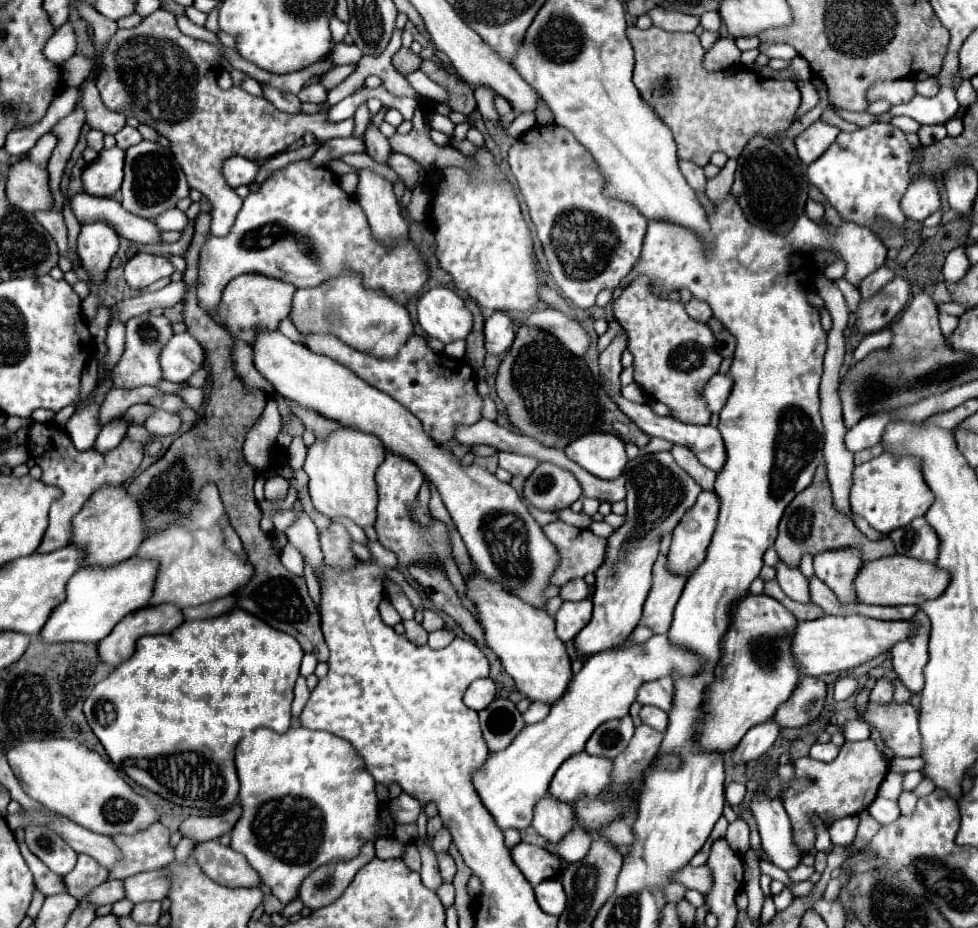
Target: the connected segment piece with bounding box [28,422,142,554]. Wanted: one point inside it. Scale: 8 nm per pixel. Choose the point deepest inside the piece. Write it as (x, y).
(78, 474)

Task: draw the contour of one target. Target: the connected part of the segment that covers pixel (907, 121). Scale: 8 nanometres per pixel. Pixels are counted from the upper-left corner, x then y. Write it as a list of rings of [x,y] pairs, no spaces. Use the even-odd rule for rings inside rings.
[[[904,116],[892,118],[890,124],[892,124],[894,128],[900,128],[904,134],[908,134],[908,132],[916,132],[916,130],[920,128],[920,124],[918,124],[916,120],[912,120],[912,118],[904,118]]]

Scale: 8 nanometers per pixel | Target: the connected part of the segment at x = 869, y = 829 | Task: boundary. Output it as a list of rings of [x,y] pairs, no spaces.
[[[862,810],[858,814],[858,818],[860,818],[860,824],[858,824],[856,840],[854,840],[856,850],[860,850],[866,844],[866,840],[870,840],[870,836],[874,836],[874,832],[878,832],[878,828],[880,828],[880,824],[872,818],[872,814],[868,810]]]

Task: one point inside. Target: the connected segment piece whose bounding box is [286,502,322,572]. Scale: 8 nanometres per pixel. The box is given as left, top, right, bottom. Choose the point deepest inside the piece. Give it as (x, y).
(302, 533)

